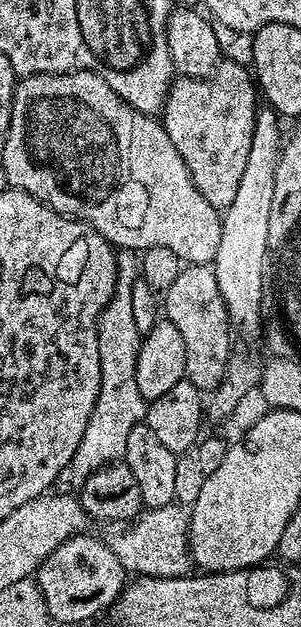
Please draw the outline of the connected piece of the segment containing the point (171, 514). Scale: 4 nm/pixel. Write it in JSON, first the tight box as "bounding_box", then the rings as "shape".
{"bounding_box":[107,503,190,577],"shape":[[[174,503],[158,509],[145,509],[133,520],[126,521],[114,529],[117,530],[107,537],[107,544],[119,559],[119,563],[125,568],[126,574],[137,577],[183,577],[190,572],[189,513],[182,506]]]}

